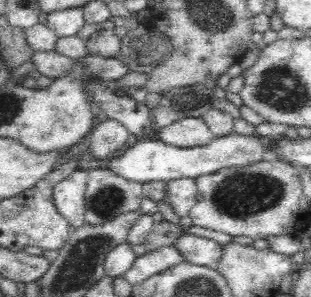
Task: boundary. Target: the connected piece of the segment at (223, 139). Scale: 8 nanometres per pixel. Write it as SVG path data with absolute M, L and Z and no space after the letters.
M232 132L229 135L213 137L204 146L192 148L170 145L157 137L140 138L133 146L110 158L108 168L128 180L143 184L152 181L168 182L177 178L196 178L222 169L248 166L266 158L271 156L264 139L256 134L247 136Z

